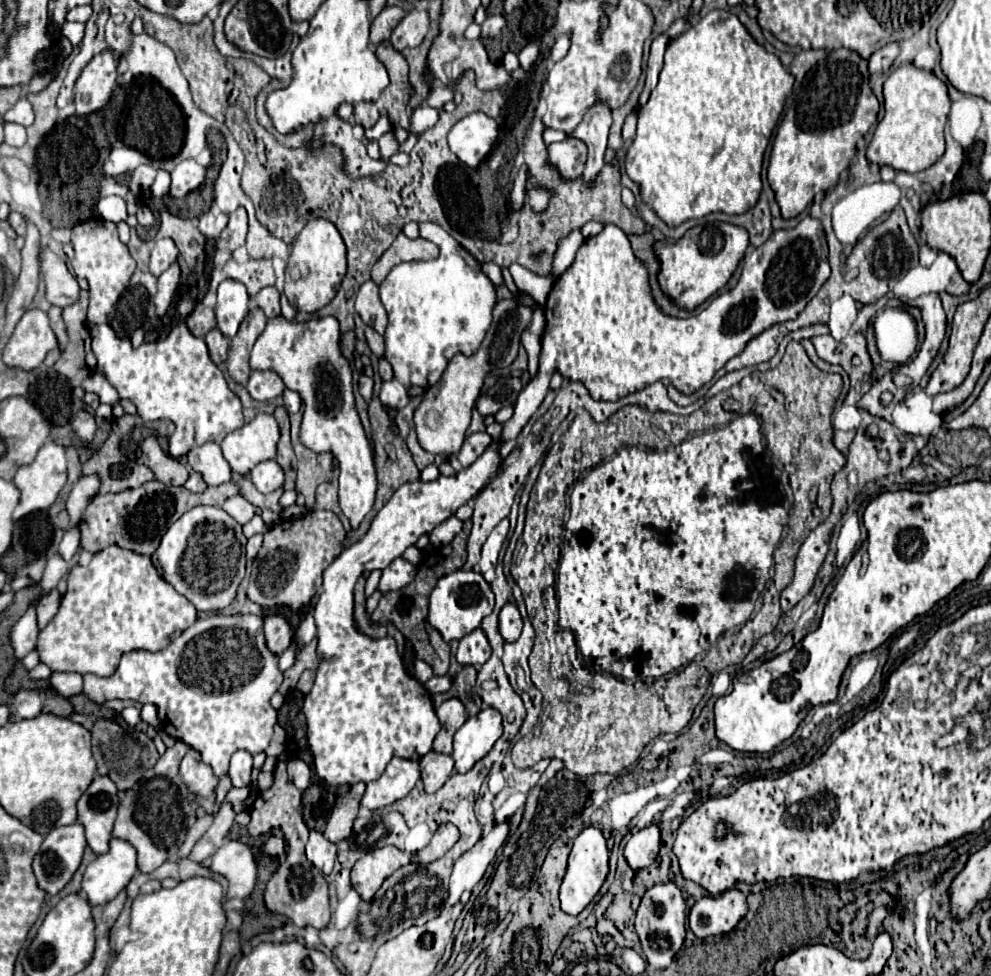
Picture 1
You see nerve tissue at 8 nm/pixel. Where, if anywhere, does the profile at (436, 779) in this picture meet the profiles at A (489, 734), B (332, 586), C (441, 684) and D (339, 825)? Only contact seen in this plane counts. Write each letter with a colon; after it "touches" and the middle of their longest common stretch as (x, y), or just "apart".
A: touches (454, 761)
B: touches (425, 754)
C: apart
D: apart

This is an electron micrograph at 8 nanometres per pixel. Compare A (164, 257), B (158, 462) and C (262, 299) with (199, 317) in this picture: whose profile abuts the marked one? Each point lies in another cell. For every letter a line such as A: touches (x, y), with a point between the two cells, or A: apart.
A: apart
B: apart
C: apart

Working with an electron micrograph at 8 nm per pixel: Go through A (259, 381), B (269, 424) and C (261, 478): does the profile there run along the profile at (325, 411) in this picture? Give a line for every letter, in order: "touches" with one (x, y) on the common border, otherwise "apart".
A: touches (273, 372)
B: apart
C: apart

